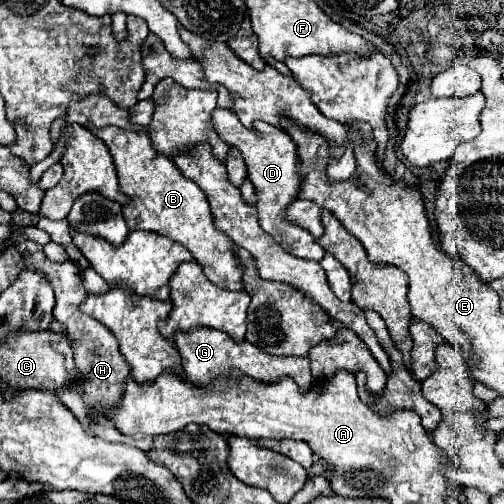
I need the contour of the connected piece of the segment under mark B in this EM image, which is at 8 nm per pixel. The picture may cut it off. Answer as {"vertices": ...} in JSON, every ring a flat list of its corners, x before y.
{"vertices":[[86,125,98,139,104,141,108,147,112,161,116,165,120,191,130,197,130,201,122,207,124,219,132,229,146,229,160,233,164,237,170,237,176,243,182,243,194,259,200,263,204,275,222,289,242,291,242,265,234,259,232,241,228,235,218,231,212,221,210,205,204,195,204,191,186,179,174,165,172,159,166,155,160,155,150,145,150,139,146,133,138,133,132,129,120,129,114,125,106,127,94,127]]}

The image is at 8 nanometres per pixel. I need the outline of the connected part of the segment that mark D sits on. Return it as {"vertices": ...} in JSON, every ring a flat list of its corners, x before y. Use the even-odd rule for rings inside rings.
{"vertices":[[216,107,216,111,212,113,212,121,216,127,216,133,220,135,220,139,224,143,228,143,230,147,240,149,244,163,246,163,246,171,248,171,248,179,252,181,254,189,256,189,256,207,258,207,258,215,260,215,260,225,262,229,274,237,274,241,288,253,300,257,300,259,312,259,312,261,320,261,324,257,324,249,316,243,316,239,302,227,292,225,288,221,284,221,284,209,288,207,288,203,292,203,298,197,298,189,300,189,300,163,296,161,296,145,294,141,278,127,272,127,268,123,254,123,254,127,242,127,242,123,236,119,236,115,230,109,220,109]]}

